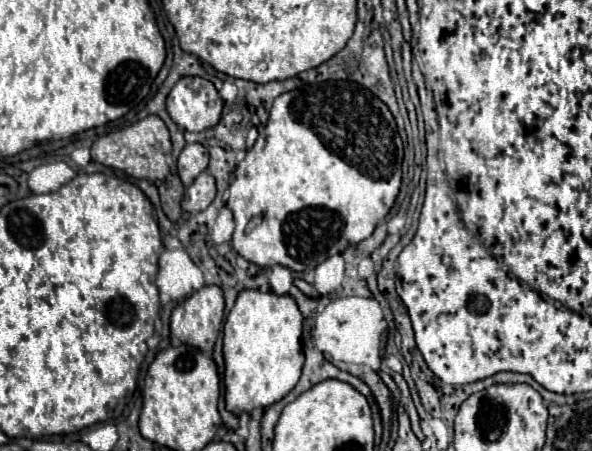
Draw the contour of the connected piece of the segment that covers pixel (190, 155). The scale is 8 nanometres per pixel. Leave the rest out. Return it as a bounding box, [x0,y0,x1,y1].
[178,144,208,186]

